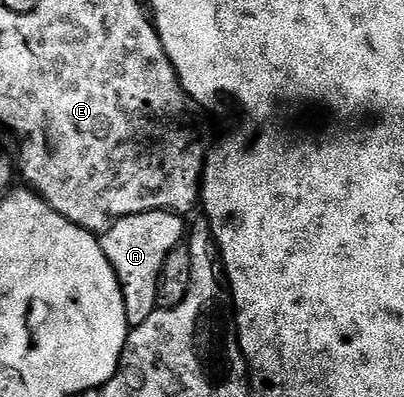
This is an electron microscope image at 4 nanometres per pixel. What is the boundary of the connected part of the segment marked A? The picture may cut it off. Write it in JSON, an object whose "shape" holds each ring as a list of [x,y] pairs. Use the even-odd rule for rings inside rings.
{"shape":[[[158,210],[137,216],[125,216],[114,222],[108,230],[103,231],[101,235],[103,251],[119,281],[121,296],[125,300],[128,327],[134,328],[145,324],[145,320],[149,320],[149,316],[153,316],[153,312],[158,307],[157,280],[161,276],[161,264],[165,264],[165,256],[169,256],[169,252],[173,252],[173,248],[177,248],[184,241],[183,222],[184,219],[178,214],[171,214],[168,210]]]}

